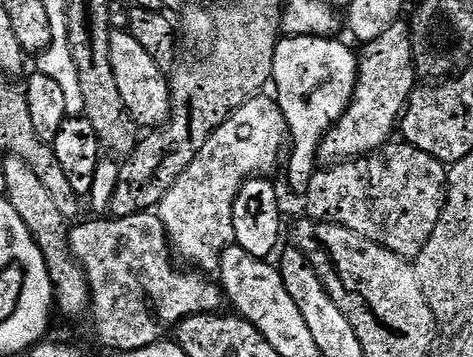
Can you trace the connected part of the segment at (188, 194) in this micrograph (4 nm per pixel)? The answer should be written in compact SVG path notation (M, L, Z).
M267 95L251 97L213 131L197 159L185 167L171 190L160 196L158 219L167 233L170 248L191 264L188 266L207 275L218 270L219 255L232 244L235 235L233 203L240 187L244 181L267 175L278 163L279 152L282 149L284 152L288 141L289 130L279 102Z

